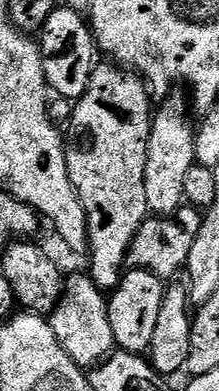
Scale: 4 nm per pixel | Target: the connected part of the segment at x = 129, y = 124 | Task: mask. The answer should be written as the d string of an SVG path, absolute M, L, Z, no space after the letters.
M101 63L96 66L89 81L89 88L76 100L75 112L71 115L71 132L66 132L65 146L69 181L73 181L87 214L87 243L89 256L91 255L89 274L97 286L110 293L125 274L127 254L129 247L133 245L133 239L137 237L137 231L149 218L145 201L145 161L151 136L153 103L151 107L150 90L136 72L122 69L113 63L108 64Z

